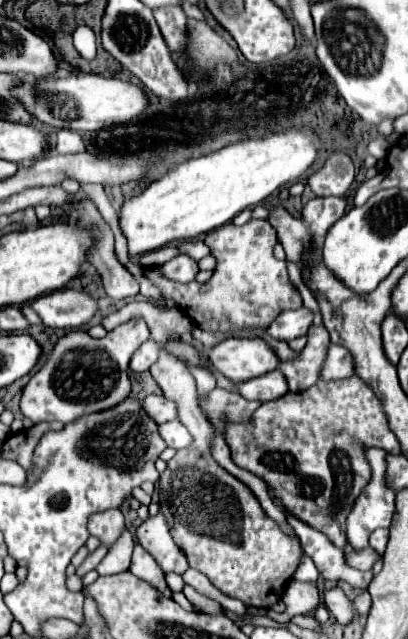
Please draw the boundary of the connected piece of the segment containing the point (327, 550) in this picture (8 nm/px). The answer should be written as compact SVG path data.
M289 518L289 524L293 526L293 530L297 532L299 540L301 540L301 548L303 552L315 562L319 574L325 580L331 582L347 582L357 590L365 590L373 578L373 572L359 572L353 570L349 566L345 566L343 560L343 550L337 550L329 540L325 540L325 534L317 534L317 530L313 530L311 526L305 526L303 522L293 522L293 518Z

